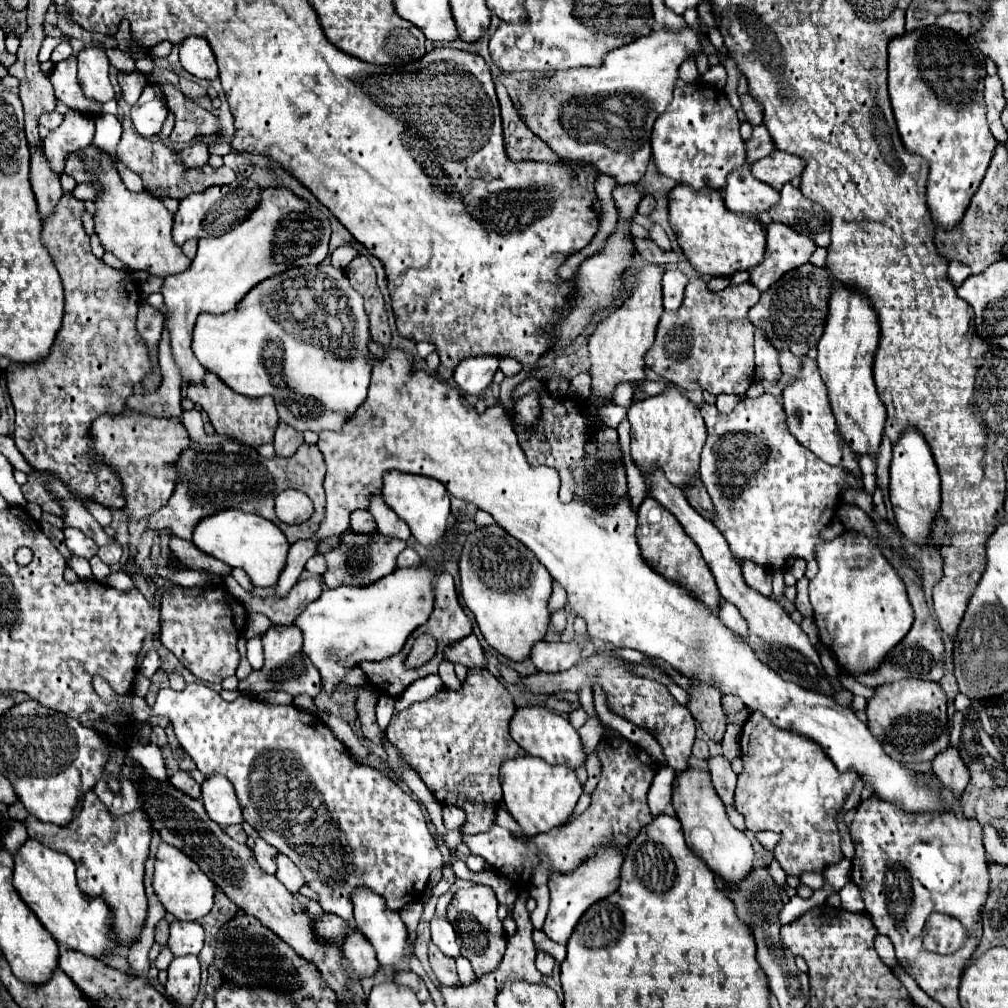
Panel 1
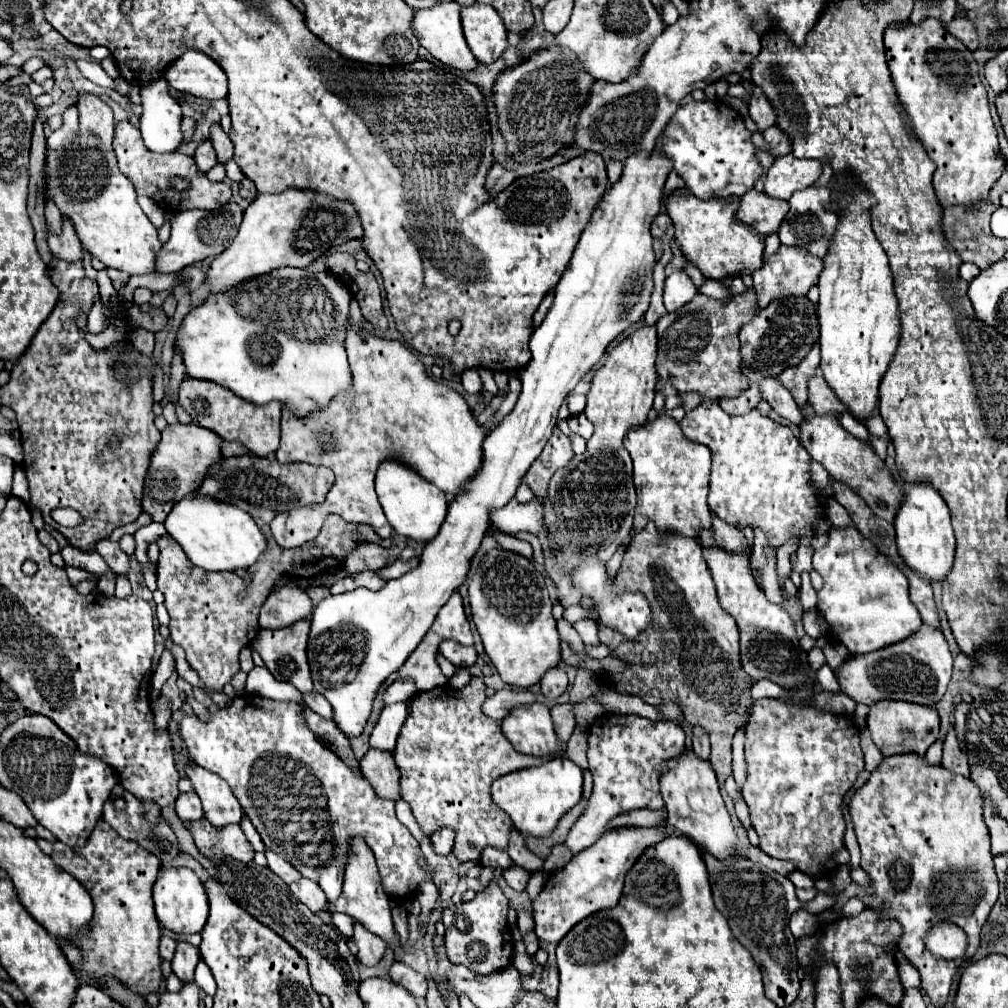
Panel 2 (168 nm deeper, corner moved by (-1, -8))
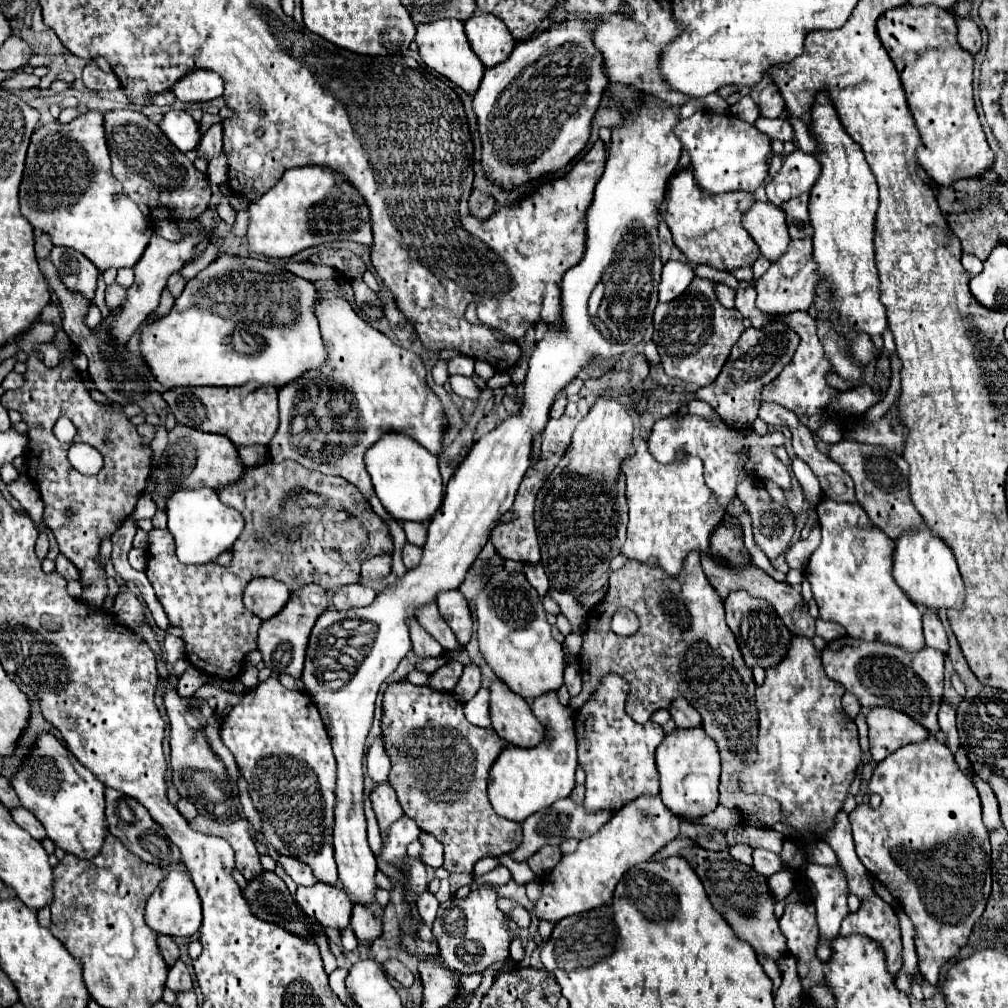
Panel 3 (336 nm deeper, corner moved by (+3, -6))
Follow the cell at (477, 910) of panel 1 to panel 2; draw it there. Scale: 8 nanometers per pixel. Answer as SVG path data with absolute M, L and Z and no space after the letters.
M496 869L492 881L484 891L480 891L472 901L462 901L450 909L444 909L442 921L446 927L446 949L448 959L452 963L466 965L470 971L480 975L490 975L494 971L506 969L512 961L514 953L514 939L506 923L506 911L508 911L508 899L504 897L502 889L498 887L498 879L502 877L502 871Z

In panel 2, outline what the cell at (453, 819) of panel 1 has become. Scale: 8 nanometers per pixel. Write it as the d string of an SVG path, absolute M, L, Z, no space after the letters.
M444 827L444 829L438 829L436 833L432 833L430 841L434 845L434 851L438 855L448 855L452 851L454 837L456 837L456 831L452 827Z

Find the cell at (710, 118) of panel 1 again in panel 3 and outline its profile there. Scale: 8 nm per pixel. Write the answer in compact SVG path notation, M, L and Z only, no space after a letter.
M698 111L690 119L682 119L676 135L692 157L696 183L710 195L726 191L756 191L768 175L772 157L772 139L762 135L754 125L734 117Z

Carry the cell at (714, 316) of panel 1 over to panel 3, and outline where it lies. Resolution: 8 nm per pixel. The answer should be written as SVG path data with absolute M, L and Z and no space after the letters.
M694 277L688 289L670 303L658 303L654 311L654 337L660 361L668 377L678 377L698 387L710 385L722 365L726 363L730 349L744 331L744 317L738 309L726 309L714 289L714 281Z

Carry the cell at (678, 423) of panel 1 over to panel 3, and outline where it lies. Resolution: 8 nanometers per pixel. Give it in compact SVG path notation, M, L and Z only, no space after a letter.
M640 437L634 439L634 447L636 453L624 463L630 521L622 553L632 561L660 567L668 577L674 577L680 573L690 551L708 553L710 531L714 531L726 511L722 505L716 505L714 493L706 487L698 457L686 455L684 461L662 465L654 461L646 441Z

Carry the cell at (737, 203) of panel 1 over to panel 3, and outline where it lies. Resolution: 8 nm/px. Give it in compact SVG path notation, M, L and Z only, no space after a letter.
M756 201L744 215L744 227L760 247L760 255L768 261L778 261L786 253L790 235L780 207Z

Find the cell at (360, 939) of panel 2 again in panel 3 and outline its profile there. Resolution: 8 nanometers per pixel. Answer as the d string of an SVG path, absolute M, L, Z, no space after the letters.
M356 905L352 909L352 923L350 923L358 941L374 941L382 933L382 921L372 913L366 905Z

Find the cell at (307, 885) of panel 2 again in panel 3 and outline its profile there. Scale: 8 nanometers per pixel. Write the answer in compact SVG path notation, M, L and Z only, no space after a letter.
M316 883L314 887L298 887L296 899L302 911L320 925L338 931L342 927L350 927L354 903L340 887L326 883Z

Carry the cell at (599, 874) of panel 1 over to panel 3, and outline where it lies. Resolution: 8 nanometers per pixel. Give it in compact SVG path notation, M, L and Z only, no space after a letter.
M660 795L640 797L626 803L612 819L592 837L582 839L578 849L564 855L562 861L542 879L542 897L534 905L536 915L546 921L560 921L568 915L590 911L612 899L614 889L630 867L648 861L668 841L678 837L680 819L662 803Z

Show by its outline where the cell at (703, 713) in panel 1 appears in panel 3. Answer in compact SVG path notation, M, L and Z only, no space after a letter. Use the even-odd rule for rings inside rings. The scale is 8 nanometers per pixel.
M690 553L686 557L686 563L676 579L670 579L662 569L648 567L638 561L626 561L624 567L610 573L610 589L602 603L594 609L596 617L588 617L584 631L582 631L582 651L580 651L580 671L582 671L582 691L580 695L570 699L570 709L578 711L590 695L596 691L598 683L608 673L618 673L630 683L630 695L626 701L626 713L636 723L650 721L650 715L658 709L670 707L670 703L676 697L684 697L700 715L702 715L702 727L704 731L716 741L720 747L722 757L722 775L720 775L720 805L728 809L736 809L742 815L744 825L756 827L756 829L770 829L782 819L780 803L770 797L760 795L748 795L740 789L738 775L746 769L746 765L752 765L756 761L756 743L758 743L758 711L754 701L754 689L756 683L752 679L750 667L746 667L738 643L734 639L734 633L726 627L724 621L724 607L722 599L718 599L718 593L706 583L706 575L702 575L700 567L700 555ZM628 607L632 609L640 619L640 629L634 637L618 637L610 629L612 615Z

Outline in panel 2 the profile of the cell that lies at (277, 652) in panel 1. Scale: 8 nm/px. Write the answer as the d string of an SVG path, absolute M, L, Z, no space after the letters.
M298 621L298 625L292 625L290 629L270 629L264 631L260 629L258 637L254 639L252 647L260 653L260 657L266 663L266 669L274 675L274 679L278 681L288 681L292 683L302 695L310 695L314 693L312 687L312 677L310 677L310 669L308 669L308 659L306 659L306 641L308 641L308 631L310 631L310 621Z

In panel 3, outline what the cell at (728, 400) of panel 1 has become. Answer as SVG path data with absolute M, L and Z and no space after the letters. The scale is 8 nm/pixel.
M772 321L770 325L766 325L764 329L746 329L738 343L734 345L728 361L724 363L720 375L716 377L716 381L708 387L700 387L696 393L692 393L686 403L690 399L702 399L708 405L714 407L714 411L730 425L736 429L748 429L752 425L752 421L758 417L758 395L762 391L764 385L768 385L772 379L778 377L778 373L784 369L786 363L790 363L790 359L794 357L794 351L798 347L800 339L794 331L790 331L790 327L786 327L782 321Z

